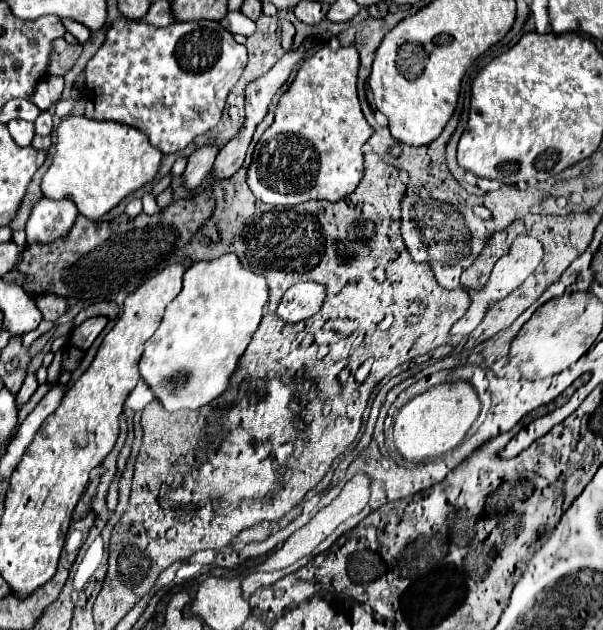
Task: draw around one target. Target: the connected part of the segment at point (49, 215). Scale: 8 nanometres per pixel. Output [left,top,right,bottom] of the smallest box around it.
[27,200,79,244]

